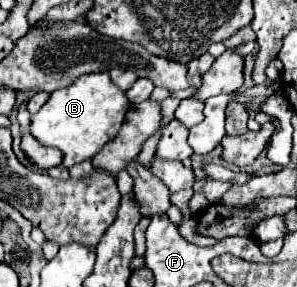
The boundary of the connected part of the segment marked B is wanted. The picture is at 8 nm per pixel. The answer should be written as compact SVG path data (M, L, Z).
M106 72L84 74L82 78L76 78L68 88L54 90L50 94L40 112L32 116L30 134L44 146L60 148L64 154L64 166L72 168L74 164L94 158L102 146L118 134L118 128L122 126L128 110L130 102L126 92L114 86Z

